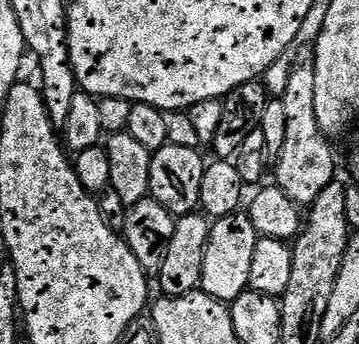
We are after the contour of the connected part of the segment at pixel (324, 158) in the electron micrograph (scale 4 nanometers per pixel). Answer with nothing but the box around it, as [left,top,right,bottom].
[275,63,336,206]

